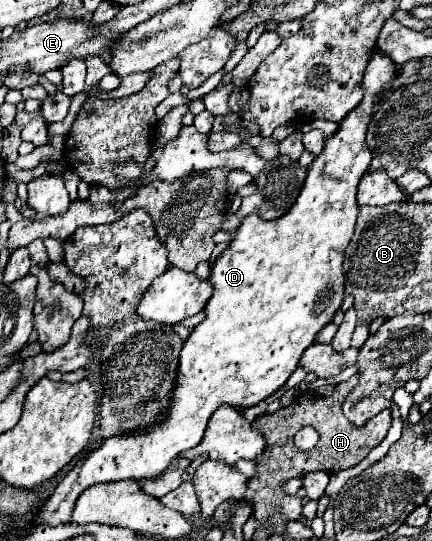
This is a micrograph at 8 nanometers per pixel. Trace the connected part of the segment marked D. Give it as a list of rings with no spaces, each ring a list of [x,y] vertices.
[[[371,51],[371,59],[361,83],[363,99],[339,123],[337,133],[325,141],[325,149],[311,163],[303,191],[299,193],[295,207],[277,221],[263,221],[257,215],[249,215],[235,231],[235,237],[231,239],[229,247],[211,265],[211,275],[207,281],[213,287],[213,295],[203,309],[205,319],[191,331],[191,335],[183,343],[183,349],[179,353],[175,387],[171,391],[171,399],[165,411],[159,415],[155,423],[123,435],[109,437],[101,445],[91,449],[83,459],[79,459],[75,467],[61,479],[55,491],[45,499],[43,507],[35,515],[33,525],[69,523],[79,493],[83,493],[87,487],[95,483],[105,483],[111,479],[119,481],[123,477],[133,477],[135,481],[161,477],[161,473],[169,467],[171,459],[201,443],[209,417],[221,405],[247,409],[261,403],[285,385],[285,381],[297,369],[303,351],[313,343],[315,335],[333,319],[335,311],[341,307],[345,289],[341,263],[345,259],[345,249],[353,237],[355,219],[359,213],[355,199],[357,185],[371,163],[371,151],[365,143],[367,123],[371,119],[377,95],[383,93],[385,85],[391,83],[395,75],[397,65],[393,65],[391,59],[387,59],[387,55]]]

